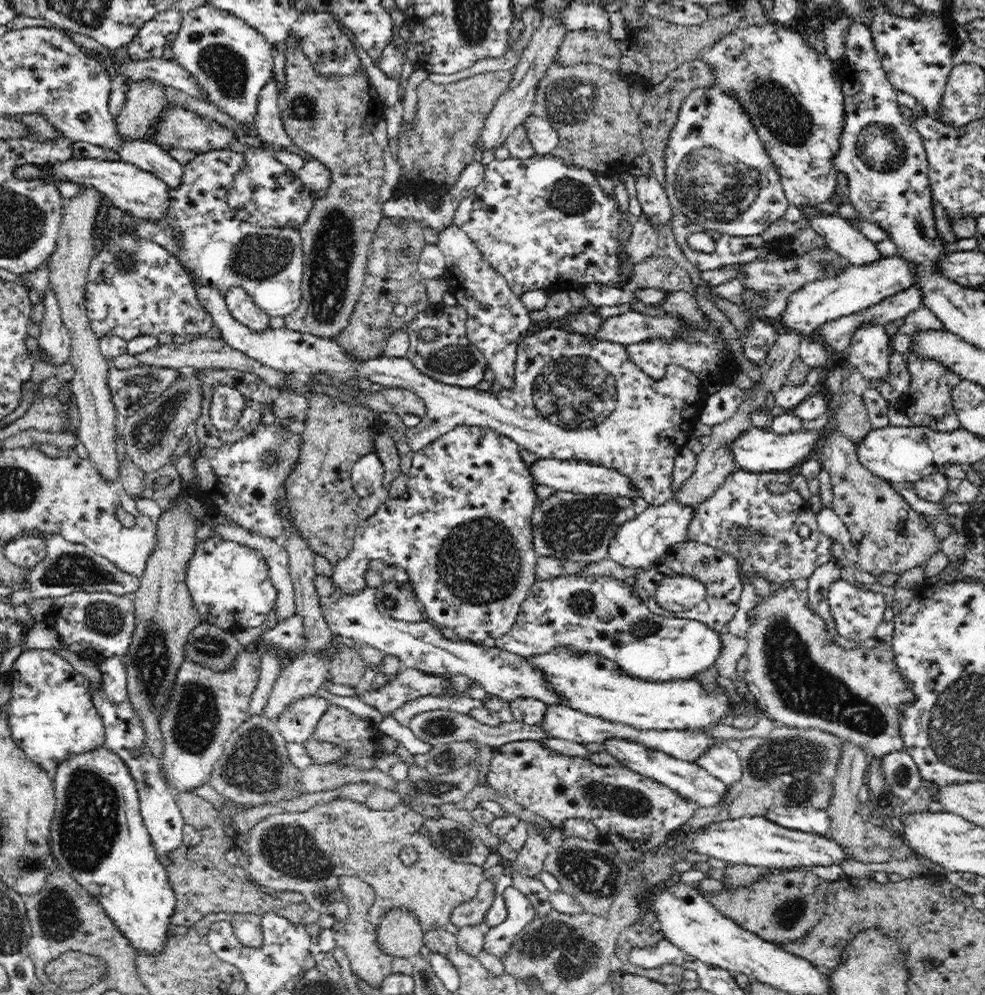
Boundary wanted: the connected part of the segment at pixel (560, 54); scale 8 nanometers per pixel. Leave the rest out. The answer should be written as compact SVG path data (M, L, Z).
M582 29L574 32L565 32L562 42L558 44L558 50L552 58L552 65L569 67L578 63L592 63L603 66L608 72L619 75L620 69L620 48L616 41L609 35L609 31L596 29Z

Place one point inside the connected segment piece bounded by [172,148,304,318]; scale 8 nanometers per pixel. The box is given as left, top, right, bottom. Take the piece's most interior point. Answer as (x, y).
(223, 251)

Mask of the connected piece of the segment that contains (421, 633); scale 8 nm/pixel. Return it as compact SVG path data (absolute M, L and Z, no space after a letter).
M316 576L315 585L321 600L327 604L323 614L333 632L353 640L362 640L384 651L386 655L397 655L404 668L417 669L436 676L466 675L478 681L493 698L512 703L518 699L534 699L548 707L569 706L568 697L552 685L551 678L540 666L532 665L528 659L496 647L483 647L470 641L452 641L440 633L438 627L429 621L404 622L382 615L376 607L377 588L367 588L351 597L330 599L334 587L328 577Z

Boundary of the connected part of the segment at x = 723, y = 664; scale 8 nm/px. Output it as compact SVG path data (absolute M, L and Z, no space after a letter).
M724 631L722 633L718 633L718 639L720 639L720 653L718 654L718 657L716 657L716 661L712 668L717 671L717 675L728 678L733 683L742 680L737 675L736 668L738 660L740 660L740 658L742 658L746 653L746 638L736 638L730 635L730 633Z

